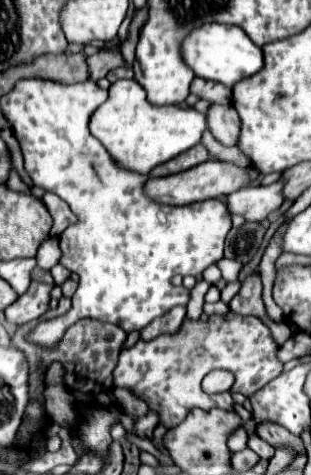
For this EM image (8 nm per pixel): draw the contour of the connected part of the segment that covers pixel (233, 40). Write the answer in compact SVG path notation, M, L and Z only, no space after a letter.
M206 23L204 27L196 27L196 31L188 33L182 41L182 59L194 71L196 77L212 79L232 87L236 81L246 79L248 75L258 73L264 67L262 49L256 47L240 27L234 25L218 25Z

